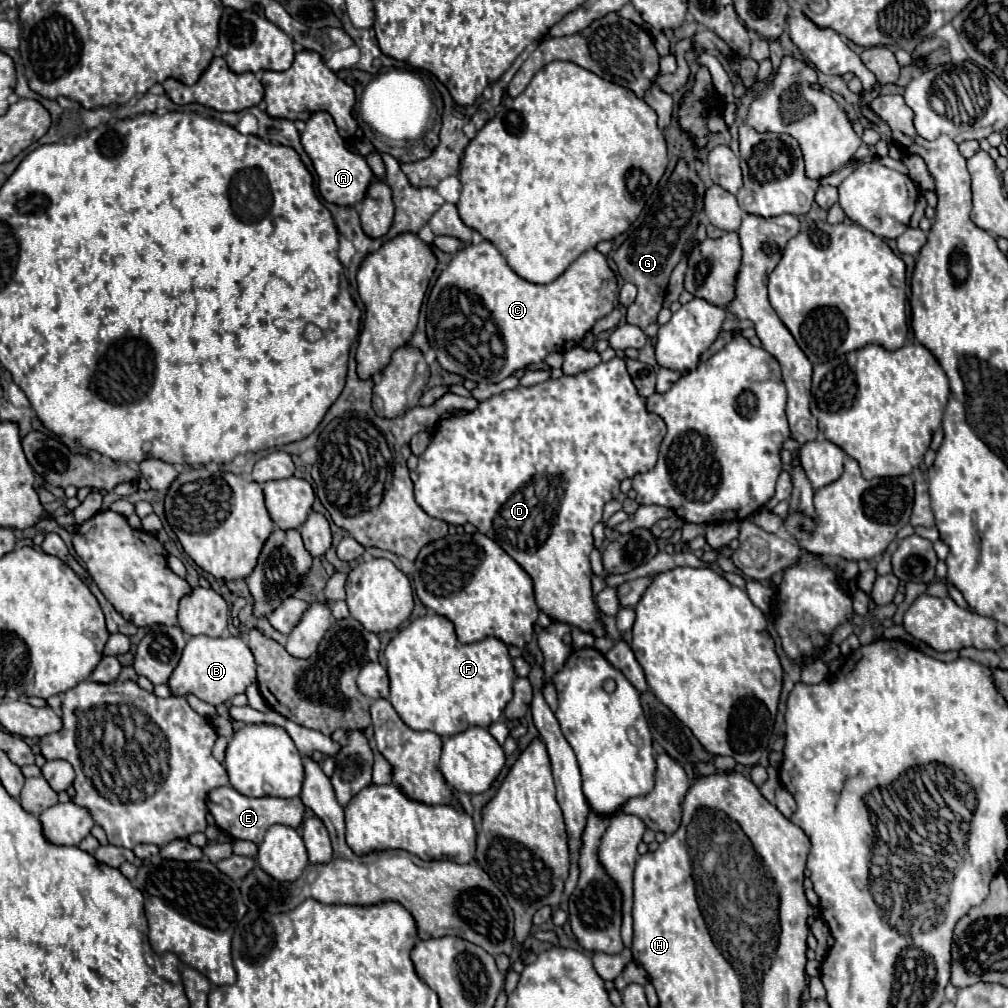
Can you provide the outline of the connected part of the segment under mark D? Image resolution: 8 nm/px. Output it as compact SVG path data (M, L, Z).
M615 356L613 360L601 362L599 366L579 372L575 376L561 376L557 380L549 378L549 380L529 386L529 388L517 386L513 390L505 390L501 394L495 394L495 396L483 400L475 410L469 410L465 416L451 416L451 418L439 420L437 430L433 432L431 444L419 456L419 464L417 464L419 480L415 482L415 500L429 516L443 520L447 524L453 524L453 526L473 524L481 534L495 540L531 576L539 610L543 610L557 622L571 622L573 626L579 626L581 630L593 632L595 636L603 636L605 630L603 630L601 622L597 620L597 608L595 608L593 594L591 594L591 564L589 564L589 554L593 550L591 530L597 522L601 522L603 506L609 500L617 498L621 480L633 478L639 472L643 474L655 466L657 452L663 442L663 434L667 434L667 424L663 422L663 418L659 418L657 414L651 414L647 410L645 398L635 390L635 384L633 384L631 376L627 374L625 358Z

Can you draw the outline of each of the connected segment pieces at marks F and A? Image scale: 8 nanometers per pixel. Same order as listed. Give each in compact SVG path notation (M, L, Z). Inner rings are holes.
M427 614L399 630L387 644L385 658L391 680L389 702L399 718L417 732L429 730L441 738L451 738L463 726L489 728L503 718L503 710L513 696L517 676L507 646L497 638L461 644L453 624L439 614Z
M317 112L305 122L305 132L301 134L301 144L309 154L313 168L317 172L317 188L319 194L337 206L355 206L363 202L363 194L367 194L367 186L373 182L373 172L363 156L353 154L345 148L343 138L337 132L337 126L327 112Z

